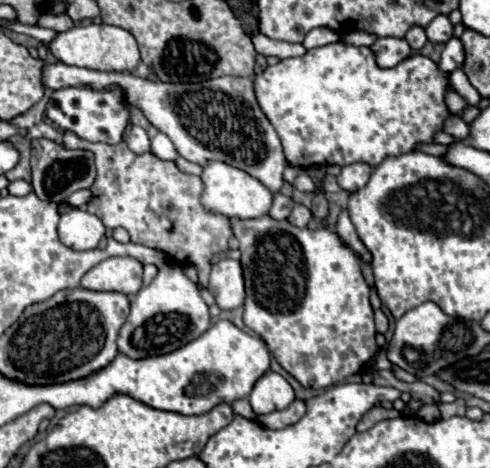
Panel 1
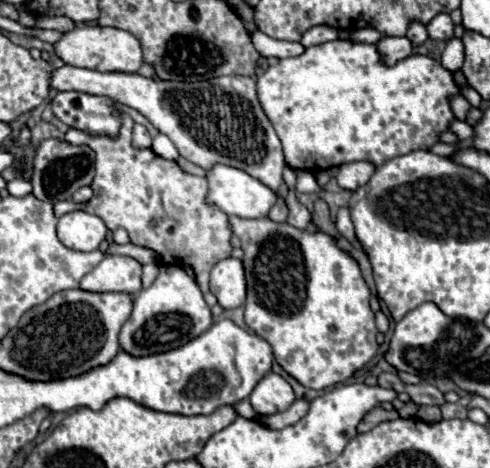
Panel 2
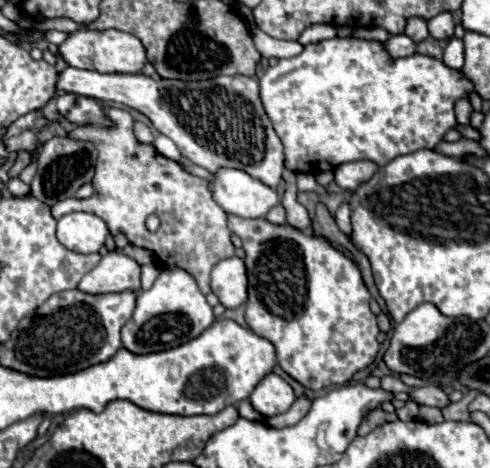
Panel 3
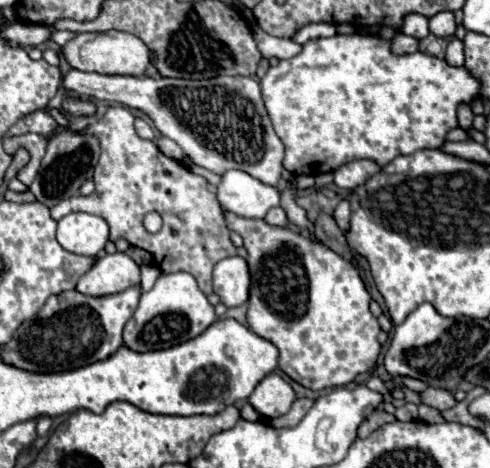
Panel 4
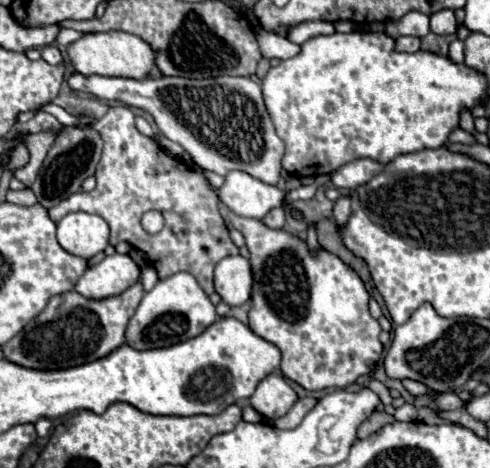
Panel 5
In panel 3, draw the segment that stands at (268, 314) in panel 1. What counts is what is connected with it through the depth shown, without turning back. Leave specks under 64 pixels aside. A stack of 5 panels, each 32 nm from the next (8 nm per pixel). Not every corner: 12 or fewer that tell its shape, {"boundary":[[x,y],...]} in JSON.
{"boundary":[[228,214],[246,324],[310,390],[378,354],[358,266],[324,238]]}

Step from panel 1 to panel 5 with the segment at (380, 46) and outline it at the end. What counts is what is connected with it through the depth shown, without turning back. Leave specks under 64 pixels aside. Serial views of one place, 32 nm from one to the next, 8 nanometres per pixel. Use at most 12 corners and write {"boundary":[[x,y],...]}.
{"boundary":[[416,36],[396,38],[400,52],[418,52],[422,42]]}

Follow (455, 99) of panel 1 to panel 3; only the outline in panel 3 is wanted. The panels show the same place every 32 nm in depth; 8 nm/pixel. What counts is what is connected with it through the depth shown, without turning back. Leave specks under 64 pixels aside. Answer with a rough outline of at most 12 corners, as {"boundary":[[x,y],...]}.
{"boundary":[[468,100],[456,102],[458,124],[468,126],[472,116]]}

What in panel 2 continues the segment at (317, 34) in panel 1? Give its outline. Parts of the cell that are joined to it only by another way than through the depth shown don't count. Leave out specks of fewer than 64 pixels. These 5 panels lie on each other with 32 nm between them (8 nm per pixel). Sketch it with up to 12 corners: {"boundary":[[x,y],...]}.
{"boundary":[[312,26],[300,44],[314,46],[338,38],[332,26]]}

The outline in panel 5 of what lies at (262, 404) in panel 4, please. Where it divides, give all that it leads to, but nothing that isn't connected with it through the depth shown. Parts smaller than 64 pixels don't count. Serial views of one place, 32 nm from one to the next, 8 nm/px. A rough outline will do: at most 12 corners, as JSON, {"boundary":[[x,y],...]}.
{"boundary":[[278,374],[266,376],[250,406],[268,420],[282,418],[298,400]]}

